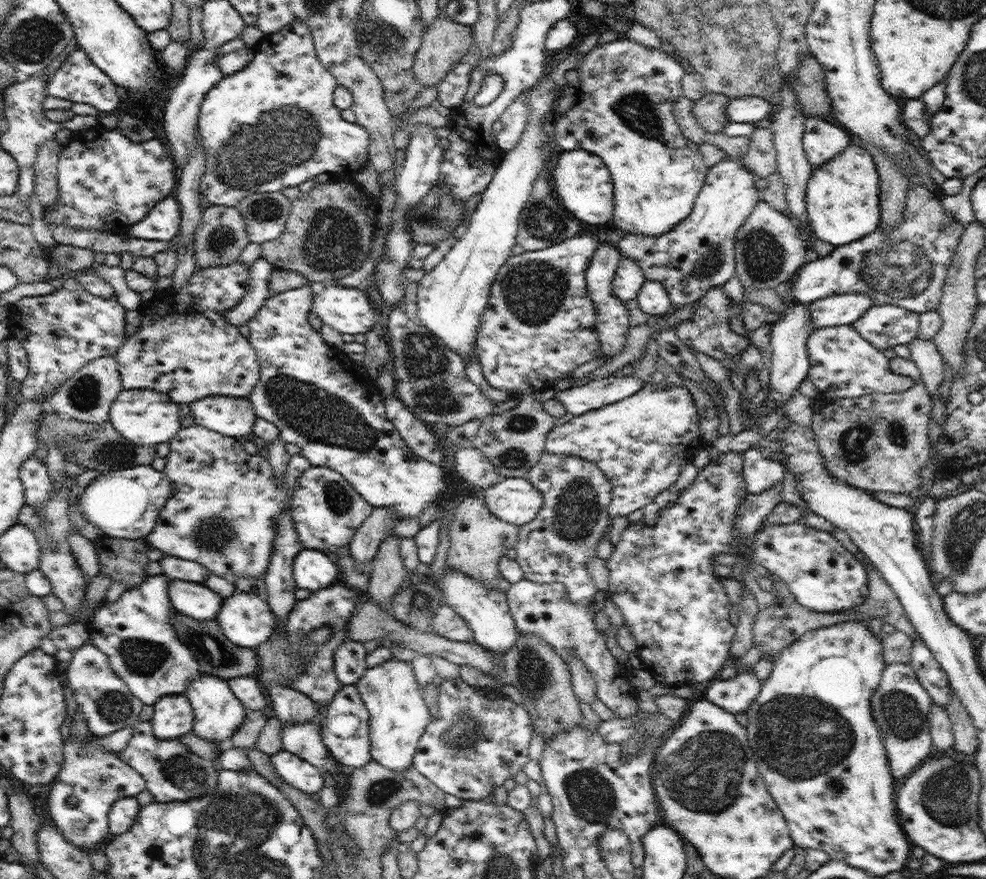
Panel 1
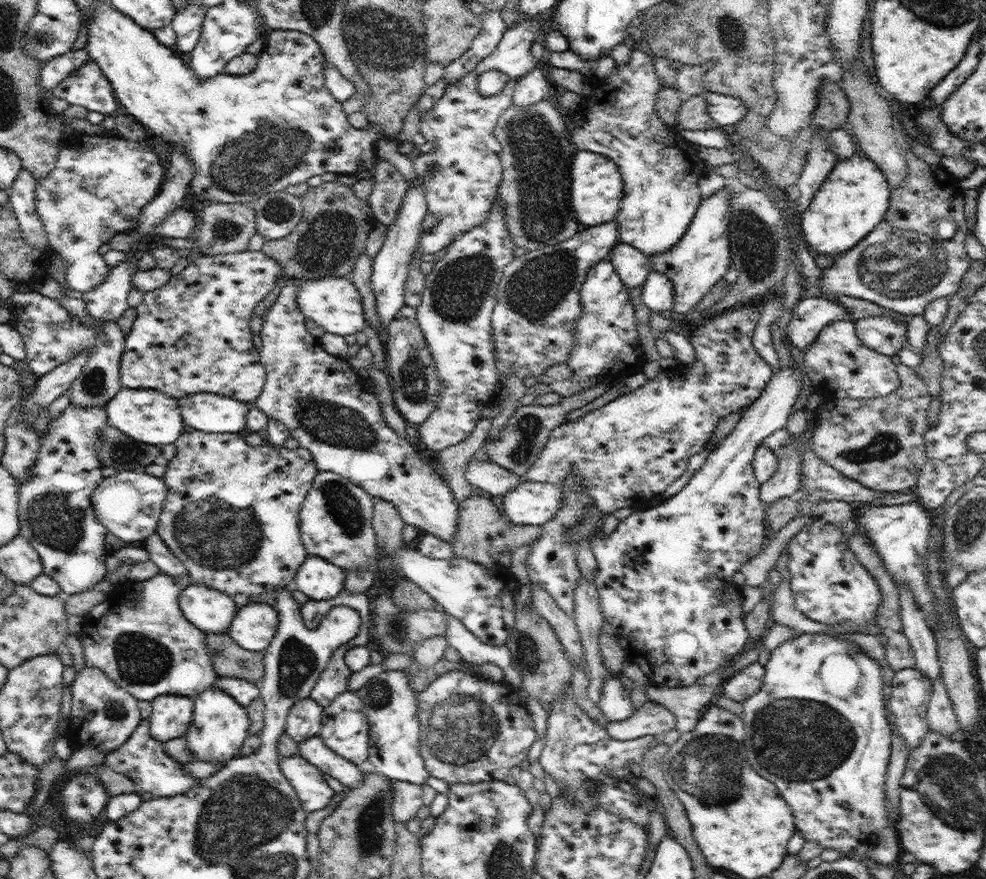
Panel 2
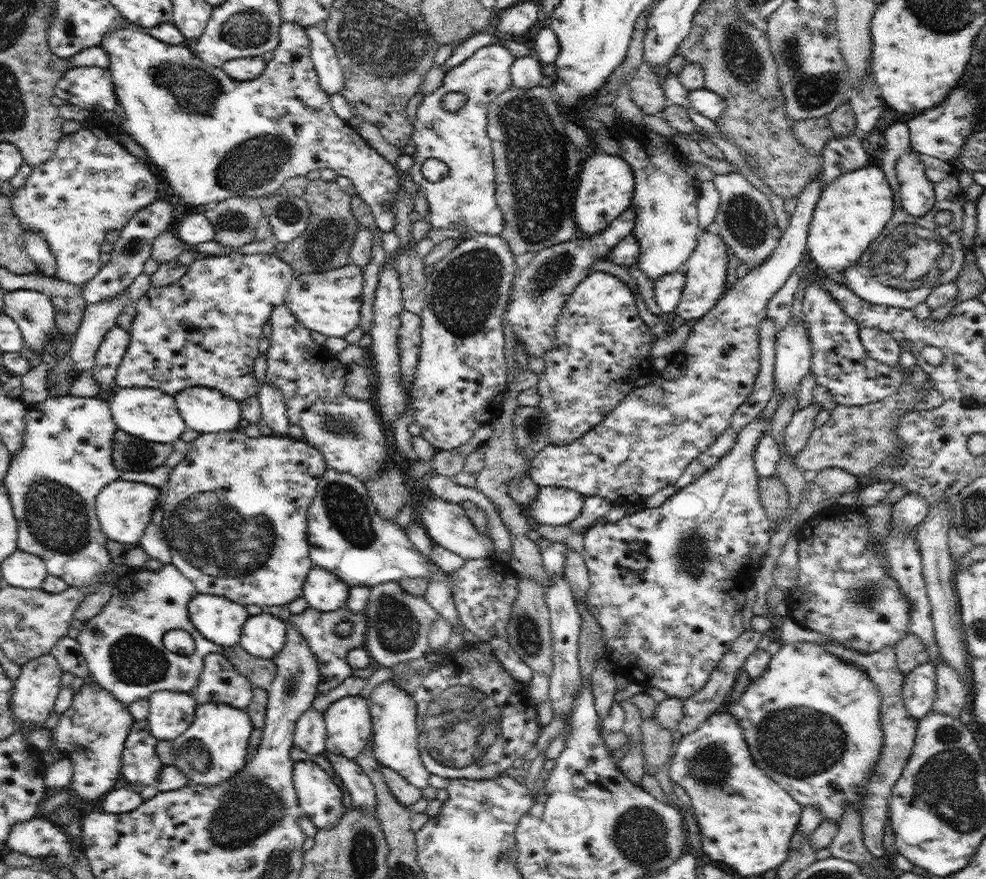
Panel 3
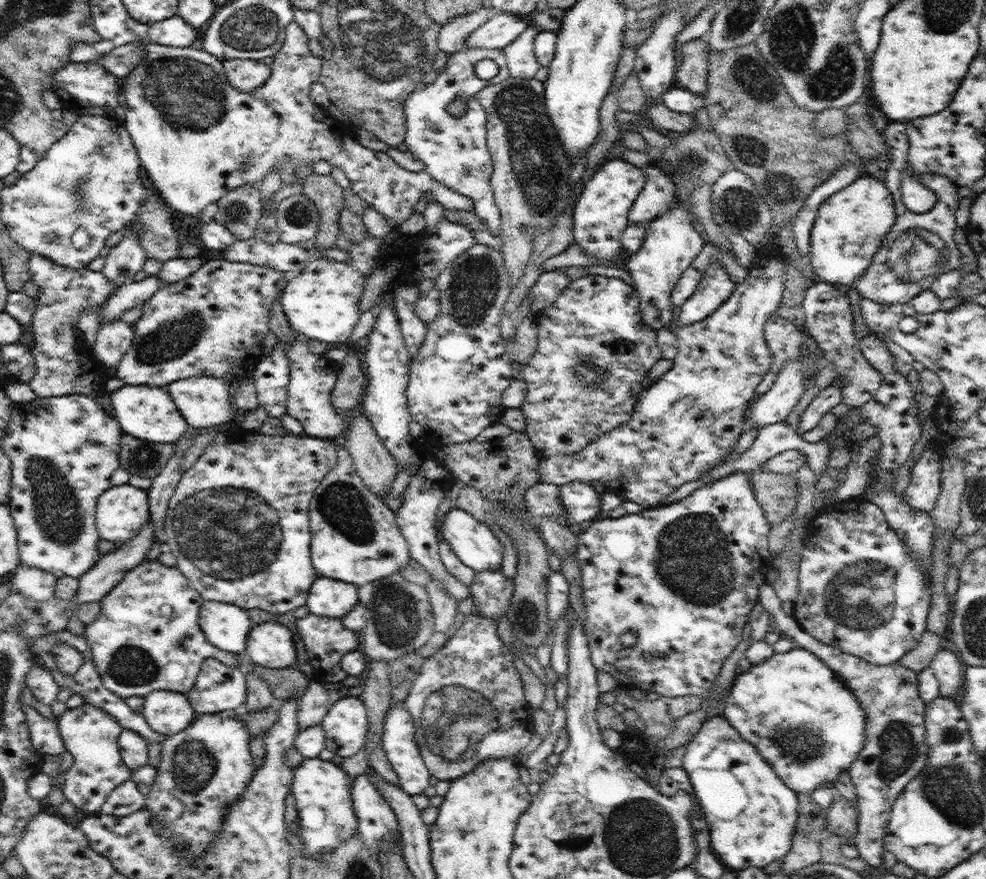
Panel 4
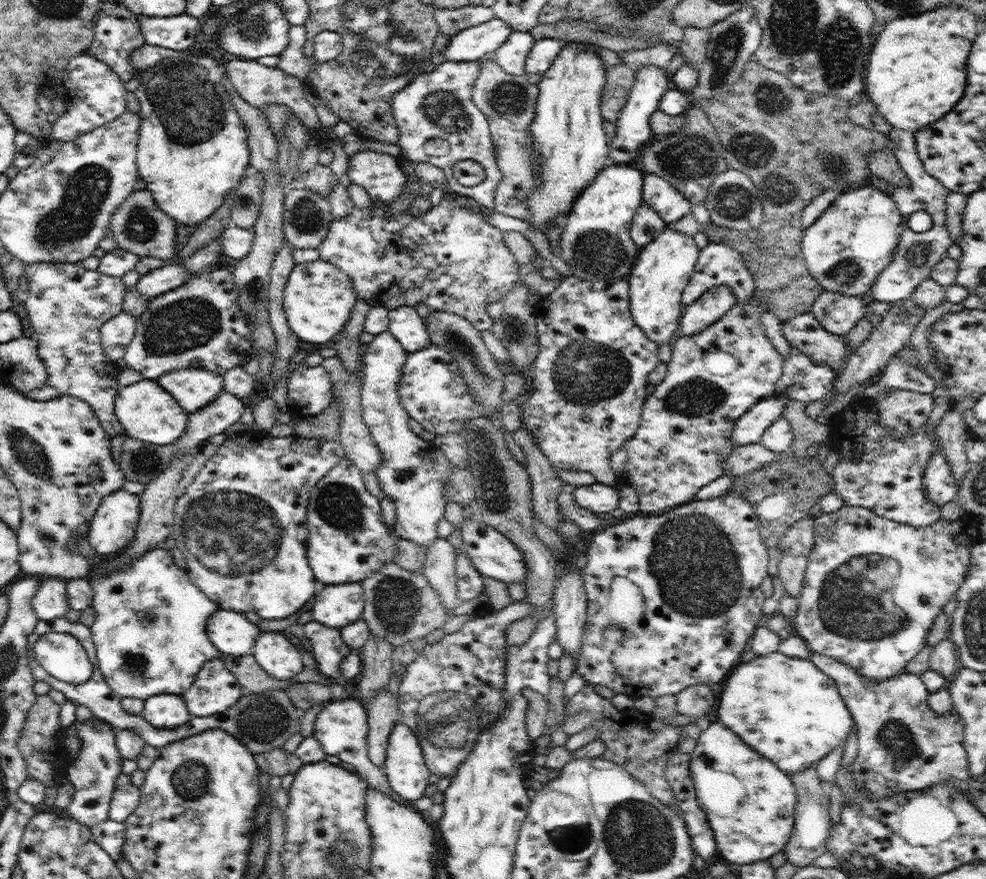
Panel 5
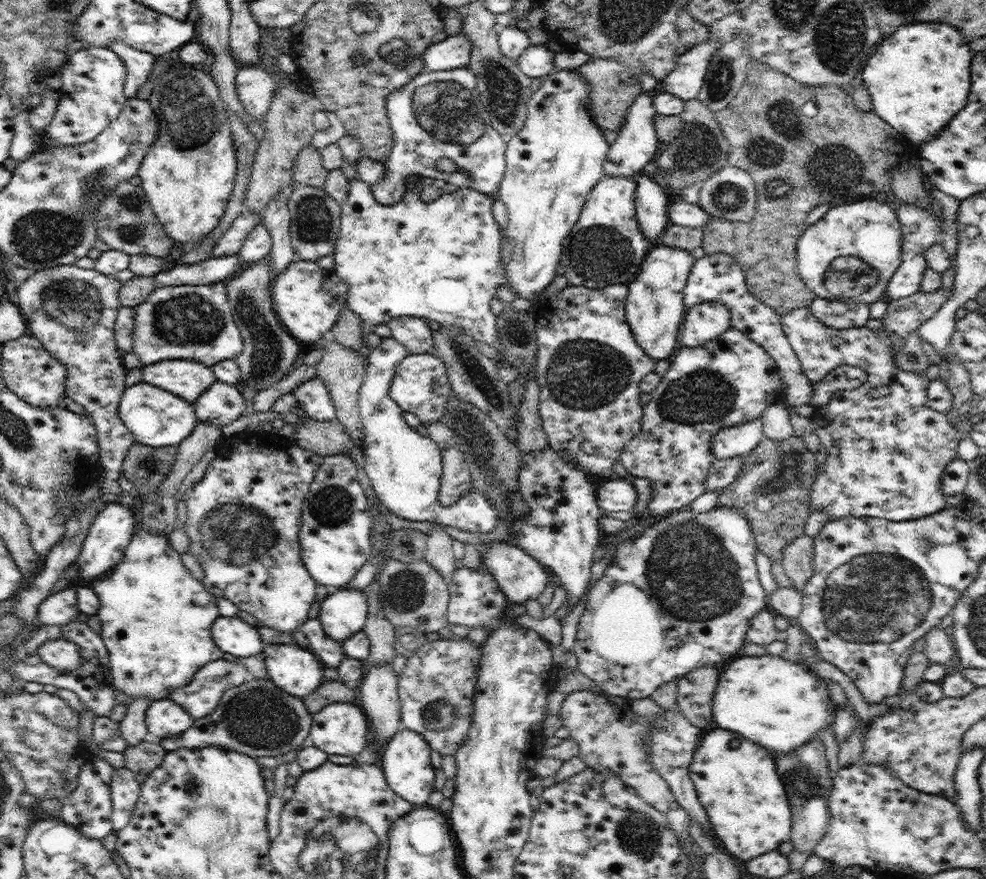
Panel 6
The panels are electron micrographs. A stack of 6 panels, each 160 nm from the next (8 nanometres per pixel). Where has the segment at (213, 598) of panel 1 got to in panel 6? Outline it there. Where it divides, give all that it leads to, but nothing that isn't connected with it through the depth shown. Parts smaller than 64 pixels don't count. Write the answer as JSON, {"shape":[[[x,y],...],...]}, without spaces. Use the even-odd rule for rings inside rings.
{"shape":[[[220,615],[214,621],[211,633],[216,646],[218,646],[223,653],[228,652],[240,658],[254,656],[255,654],[262,652],[265,646],[265,642],[262,641],[262,638],[258,633],[258,627],[250,625],[237,616],[228,618],[227,616]]]}

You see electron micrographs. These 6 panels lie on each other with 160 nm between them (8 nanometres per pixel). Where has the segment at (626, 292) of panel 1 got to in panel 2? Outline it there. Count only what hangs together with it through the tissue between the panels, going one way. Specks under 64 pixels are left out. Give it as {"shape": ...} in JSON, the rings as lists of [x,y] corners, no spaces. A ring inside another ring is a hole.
{"shape":[[[619,242],[612,249],[608,259],[628,290],[643,285],[651,271],[649,255],[626,243]]]}

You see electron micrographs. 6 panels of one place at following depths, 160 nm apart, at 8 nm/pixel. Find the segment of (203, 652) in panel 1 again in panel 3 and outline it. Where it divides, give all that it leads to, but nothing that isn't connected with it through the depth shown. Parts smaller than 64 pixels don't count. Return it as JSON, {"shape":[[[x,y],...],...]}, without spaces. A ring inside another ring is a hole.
{"shape":[[[242,645],[222,646],[224,655],[243,674],[253,688],[269,689],[277,673],[277,666],[273,659],[258,658],[246,652]]]}

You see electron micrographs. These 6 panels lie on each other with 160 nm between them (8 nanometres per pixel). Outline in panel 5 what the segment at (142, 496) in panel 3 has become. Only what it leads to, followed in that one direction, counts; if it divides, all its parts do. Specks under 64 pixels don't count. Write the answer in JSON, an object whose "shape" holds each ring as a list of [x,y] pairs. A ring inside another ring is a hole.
{"shape":[[[122,488],[105,496],[92,517],[88,542],[100,556],[116,554],[136,536],[141,500]]]}

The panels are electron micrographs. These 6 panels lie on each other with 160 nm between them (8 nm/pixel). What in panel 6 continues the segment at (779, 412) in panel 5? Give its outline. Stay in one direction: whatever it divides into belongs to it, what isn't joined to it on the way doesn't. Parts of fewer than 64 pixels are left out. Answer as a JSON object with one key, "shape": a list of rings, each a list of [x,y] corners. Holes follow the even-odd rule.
{"shape":[[[761,416],[753,422],[726,427],[712,440],[712,453],[718,460],[748,455],[763,440]]]}

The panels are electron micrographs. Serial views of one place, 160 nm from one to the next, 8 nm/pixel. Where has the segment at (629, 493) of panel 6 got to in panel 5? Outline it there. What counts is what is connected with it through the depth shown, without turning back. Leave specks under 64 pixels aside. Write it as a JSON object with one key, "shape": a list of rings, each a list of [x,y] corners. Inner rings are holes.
{"shape":[[[602,483],[576,486],[575,501],[582,508],[601,513],[609,517],[609,512],[619,507],[620,493],[618,485],[608,486]]]}

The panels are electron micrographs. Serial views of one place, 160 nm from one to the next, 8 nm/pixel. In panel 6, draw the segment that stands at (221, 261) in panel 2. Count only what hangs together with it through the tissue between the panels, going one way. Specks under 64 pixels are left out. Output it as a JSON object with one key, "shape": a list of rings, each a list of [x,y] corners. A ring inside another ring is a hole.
{"shape":[[[227,281],[200,285],[166,285],[154,289],[142,304],[134,310],[134,334],[132,354],[140,358],[142,368],[163,360],[188,359],[211,367],[226,359],[235,359],[243,350],[243,339],[234,323],[229,298]]]}

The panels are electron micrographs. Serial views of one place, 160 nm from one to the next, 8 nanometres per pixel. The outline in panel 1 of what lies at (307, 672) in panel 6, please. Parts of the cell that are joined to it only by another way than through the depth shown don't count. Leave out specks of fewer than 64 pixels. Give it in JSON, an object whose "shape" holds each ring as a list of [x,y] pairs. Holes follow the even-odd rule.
{"shape":[[[238,590],[223,598],[216,620],[230,642],[255,649],[267,642],[277,626],[277,617],[270,610],[264,594]]]}

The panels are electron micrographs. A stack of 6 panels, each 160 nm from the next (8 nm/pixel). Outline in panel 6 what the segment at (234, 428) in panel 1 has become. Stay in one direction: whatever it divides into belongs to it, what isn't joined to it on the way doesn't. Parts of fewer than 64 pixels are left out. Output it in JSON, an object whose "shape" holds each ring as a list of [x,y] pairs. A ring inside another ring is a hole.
{"shape":[[[170,359],[156,362],[156,364],[143,367],[142,373],[143,382],[168,390],[168,392],[182,397],[192,404],[198,400],[200,394],[208,390],[217,380],[211,367],[188,359]]]}

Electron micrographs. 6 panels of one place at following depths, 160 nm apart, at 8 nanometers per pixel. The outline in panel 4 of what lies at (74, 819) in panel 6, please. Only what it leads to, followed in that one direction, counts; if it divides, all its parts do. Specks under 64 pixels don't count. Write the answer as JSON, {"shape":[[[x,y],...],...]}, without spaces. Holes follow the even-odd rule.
{"shape":[[[87,702],[74,709],[68,709],[61,717],[58,717],[57,721],[64,746],[74,758],[74,764],[65,772],[63,794],[76,807],[80,816],[99,813],[100,806],[104,805],[106,798],[115,788],[131,778],[131,770],[124,764],[118,746],[119,734],[124,728],[109,712]]]}

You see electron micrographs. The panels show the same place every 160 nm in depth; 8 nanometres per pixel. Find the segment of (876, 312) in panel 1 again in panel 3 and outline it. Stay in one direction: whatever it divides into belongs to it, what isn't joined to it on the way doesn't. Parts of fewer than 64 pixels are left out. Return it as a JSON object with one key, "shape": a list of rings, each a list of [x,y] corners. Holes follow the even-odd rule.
{"shape":[[[862,328],[859,336],[868,355],[878,362],[890,367],[898,367],[902,348],[892,335],[874,328]]]}

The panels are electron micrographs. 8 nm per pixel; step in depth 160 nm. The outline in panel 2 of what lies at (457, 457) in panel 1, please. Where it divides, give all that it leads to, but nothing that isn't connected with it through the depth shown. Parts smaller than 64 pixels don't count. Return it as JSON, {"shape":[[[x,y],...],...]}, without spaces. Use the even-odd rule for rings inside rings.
{"shape":[[[475,457],[469,460],[465,477],[473,487],[477,487],[481,493],[494,499],[514,490],[524,479],[514,474],[511,469],[490,460],[477,461]]]}

